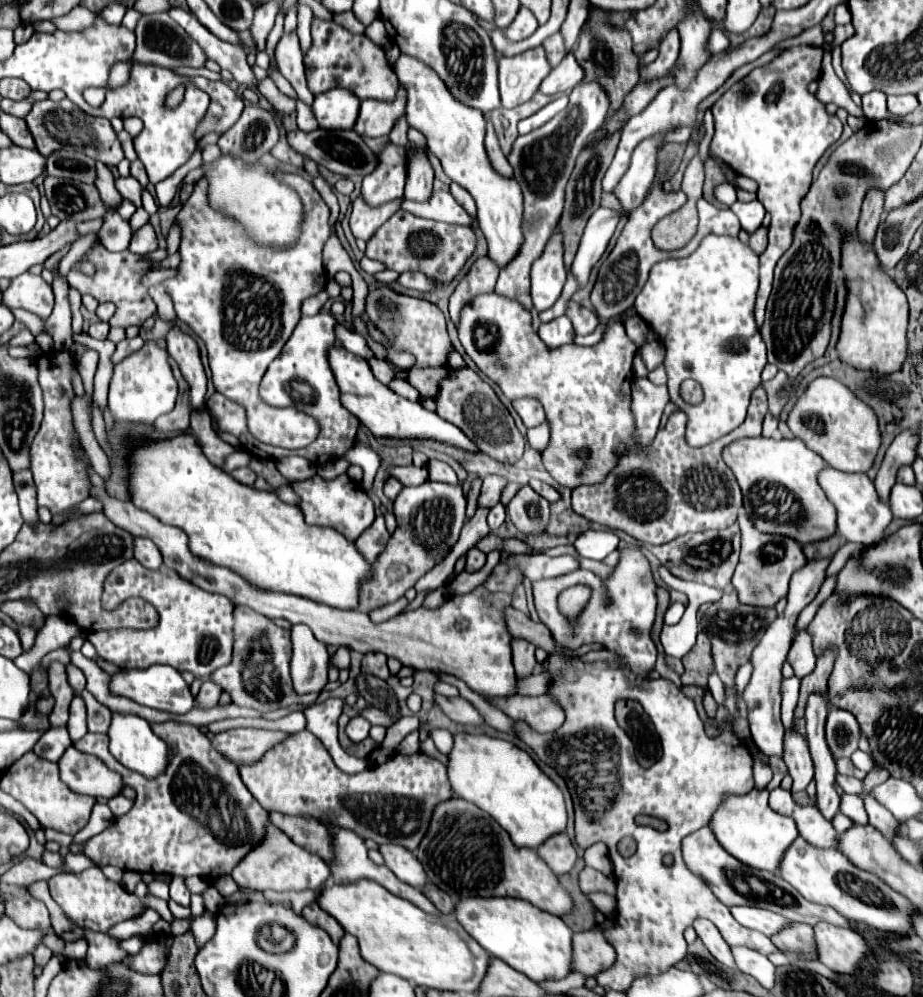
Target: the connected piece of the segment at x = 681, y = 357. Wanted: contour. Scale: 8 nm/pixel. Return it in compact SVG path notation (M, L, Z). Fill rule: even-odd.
M707 235L701 245L683 259L665 259L653 265L643 291L635 299L635 311L655 329L659 341L665 345L665 365L669 375L669 395L683 413L687 413L687 443L693 447L703 447L729 431L737 429L747 415L751 393L761 383L761 371L767 365L765 343L759 335L753 317L755 295L759 287L759 257L741 243L737 237ZM685 379L695 379L703 387L703 401L699 405L689 405L683 401L679 387Z

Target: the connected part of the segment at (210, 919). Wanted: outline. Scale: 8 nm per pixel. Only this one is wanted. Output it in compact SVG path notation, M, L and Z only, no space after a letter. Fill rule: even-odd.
M203 911L199 917L195 917L191 921L191 929L195 935L195 941L199 943L199 947L203 943L207 943L207 939L211 939L211 935L215 933L215 915L211 911Z

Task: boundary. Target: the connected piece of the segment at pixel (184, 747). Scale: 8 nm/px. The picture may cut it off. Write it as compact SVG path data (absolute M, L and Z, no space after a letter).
M165 721L153 723L153 729L167 747L171 747L171 763L167 771L151 783L115 763L105 735L87 733L75 743L81 753L95 755L111 771L117 771L123 777L123 785L133 787L137 793L129 813L117 817L103 833L85 841L83 855L97 867L115 865L123 871L199 875L207 879L229 875L235 863L239 863L239 857L247 855L247 851L263 839L267 811L249 793L239 777L239 769L215 753L209 739L195 725Z

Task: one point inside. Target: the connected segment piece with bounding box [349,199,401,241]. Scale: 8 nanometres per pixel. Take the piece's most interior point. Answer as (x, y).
(364, 221)

